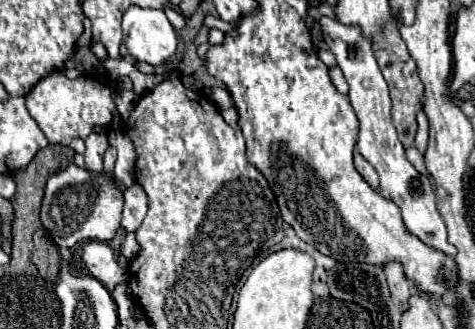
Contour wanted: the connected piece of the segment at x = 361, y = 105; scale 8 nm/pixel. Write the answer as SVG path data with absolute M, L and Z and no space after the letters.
M322 17L320 19L322 25L322 35L326 45L330 47L330 51L336 55L338 67L342 69L348 85L350 85L350 103L356 111L356 117L360 121L360 135L358 135L358 151L360 155L370 161L370 165L378 171L380 175L380 193L394 201L400 211L402 211L402 219L404 225L408 229L410 235L418 237L422 243L426 243L428 247L446 253L448 257L456 255L454 245L450 245L446 241L446 225L436 209L436 193L432 189L432 183L428 177L420 175L414 165L406 159L404 147L398 139L398 133L394 129L392 117L390 117L390 95L388 95L388 85L382 77L380 65L374 57L374 49L372 49L372 41L368 37L362 35L360 27L354 25L344 25L336 19L330 17Z

